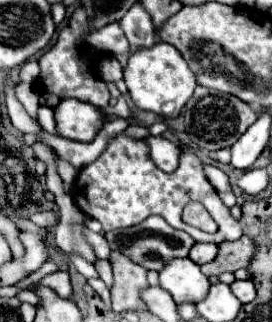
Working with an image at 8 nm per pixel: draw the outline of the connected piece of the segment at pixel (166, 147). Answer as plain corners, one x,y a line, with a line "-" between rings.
145,137
143,141
149,147
149,157
161,171
171,173
177,169
177,165
179,165
179,147
177,145
173,145
171,141
167,141
163,137

